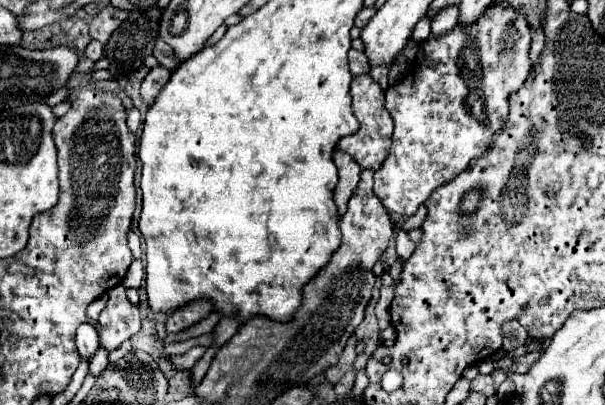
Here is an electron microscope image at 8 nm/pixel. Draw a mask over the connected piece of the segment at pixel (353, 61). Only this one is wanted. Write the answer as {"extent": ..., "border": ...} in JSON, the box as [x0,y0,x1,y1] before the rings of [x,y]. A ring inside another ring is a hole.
{"extent":[348,48,371,76],"border":[[[351,48],[348,52],[348,60],[350,71],[353,76],[369,73],[371,67],[363,51]]]}

